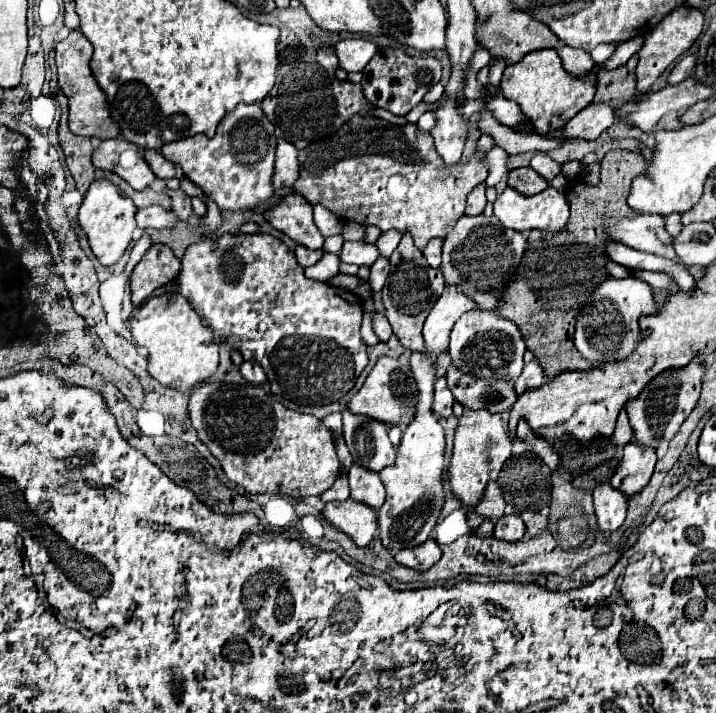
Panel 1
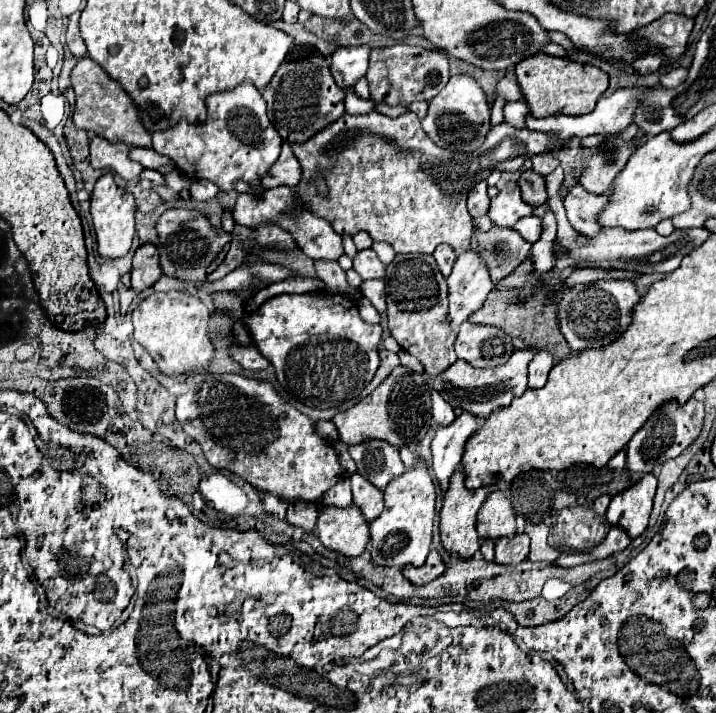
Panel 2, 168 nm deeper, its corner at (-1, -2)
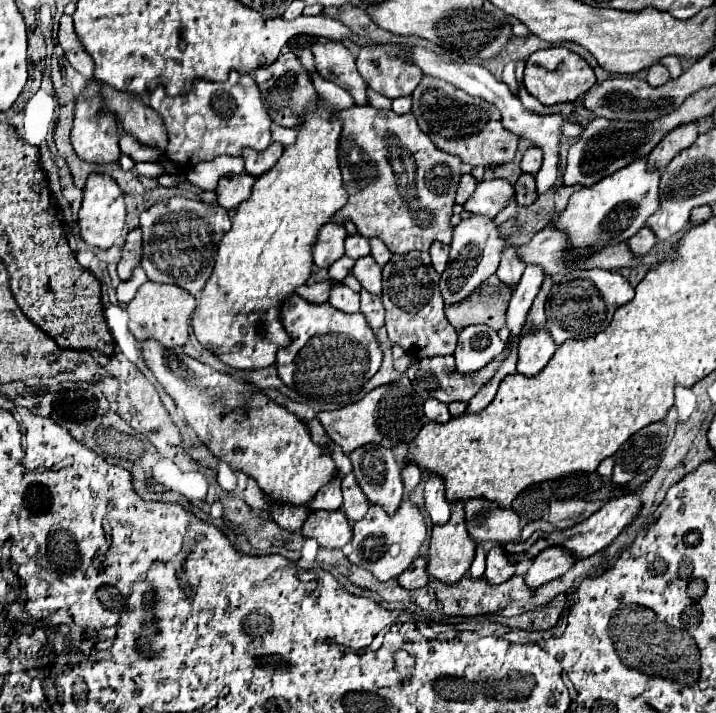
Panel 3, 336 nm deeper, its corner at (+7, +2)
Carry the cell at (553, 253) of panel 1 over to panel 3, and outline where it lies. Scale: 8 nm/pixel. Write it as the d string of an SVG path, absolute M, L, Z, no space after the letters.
M492 276L472 292L472 298L468 298L468 302L446 306L446 318L452 322L452 326L456 326L458 332L470 324L488 324L490 328L500 330L506 326L506 308L510 294L510 286L500 282L498 276Z

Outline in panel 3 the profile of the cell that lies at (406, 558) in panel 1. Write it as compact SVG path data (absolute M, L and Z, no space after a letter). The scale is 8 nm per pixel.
M416 556L416 562L412 562L412 566L408 570L404 570L404 574L398 576L398 582L406 590L424 588L430 582L430 576L428 576L428 560L424 556Z

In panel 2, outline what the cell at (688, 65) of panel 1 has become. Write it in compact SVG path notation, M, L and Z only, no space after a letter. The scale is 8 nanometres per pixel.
M676 68L676 70L670 70L670 72L662 74L660 84L662 84L664 88L676 88L676 86L680 86L680 84L686 80L686 74L688 74L688 70L686 70L686 68Z

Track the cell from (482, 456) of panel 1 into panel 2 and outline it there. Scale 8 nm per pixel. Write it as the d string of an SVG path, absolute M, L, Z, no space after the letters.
M462 470L454 472L454 476L450 480L450 488L444 494L444 506L440 510L440 540L442 540L442 546L446 548L448 554L472 558L480 550L482 540L476 534L476 514L478 514L482 502L486 500L486 496L492 490L494 490L494 486L486 486L486 488L480 488L480 490L468 490L464 486Z

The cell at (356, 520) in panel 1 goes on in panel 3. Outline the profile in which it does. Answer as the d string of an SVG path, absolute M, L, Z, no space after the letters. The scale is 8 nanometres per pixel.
M342 510L312 512L300 532L306 538L314 538L324 548L342 548L352 540L352 524Z

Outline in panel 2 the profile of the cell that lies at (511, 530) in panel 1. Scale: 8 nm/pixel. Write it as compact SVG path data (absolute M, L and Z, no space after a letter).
M516 534L514 538L500 538L496 542L496 562L502 566L516 566L528 558L530 538Z

